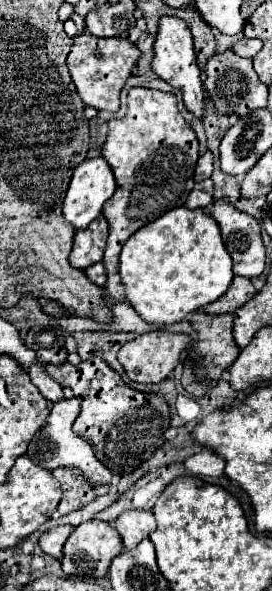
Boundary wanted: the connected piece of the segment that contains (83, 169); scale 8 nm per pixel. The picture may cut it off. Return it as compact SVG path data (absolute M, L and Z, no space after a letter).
M91 158L79 164L63 200L63 216L75 228L87 228L99 214L103 204L113 196L117 184L105 158Z

